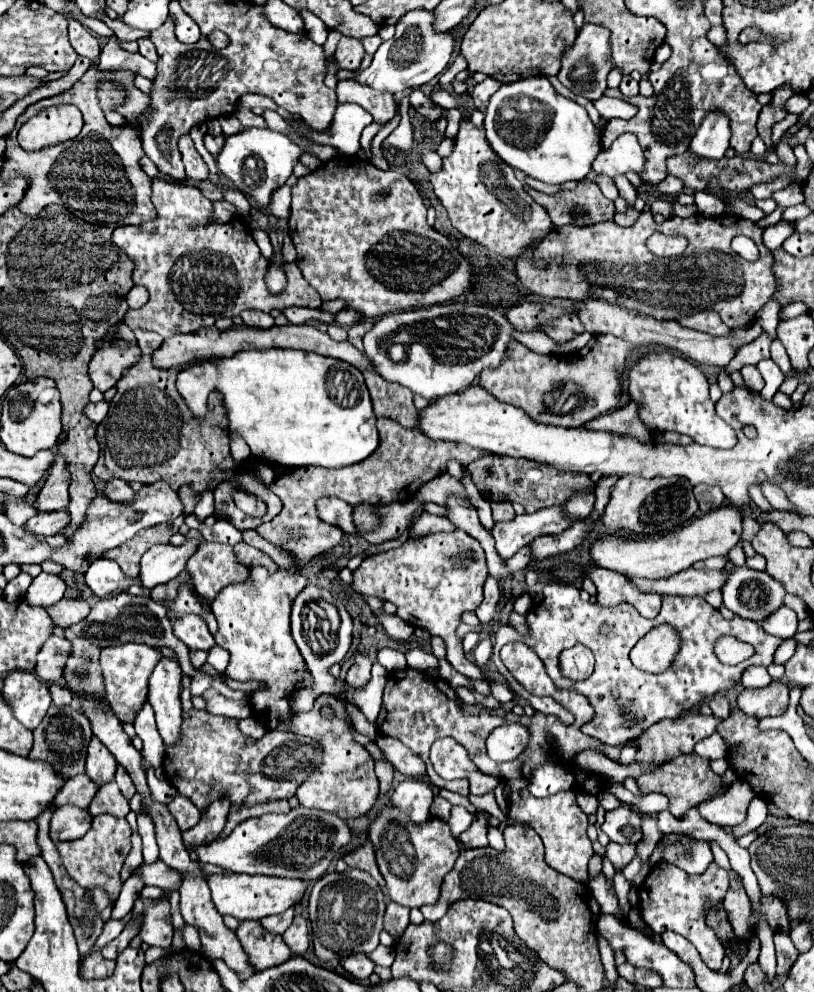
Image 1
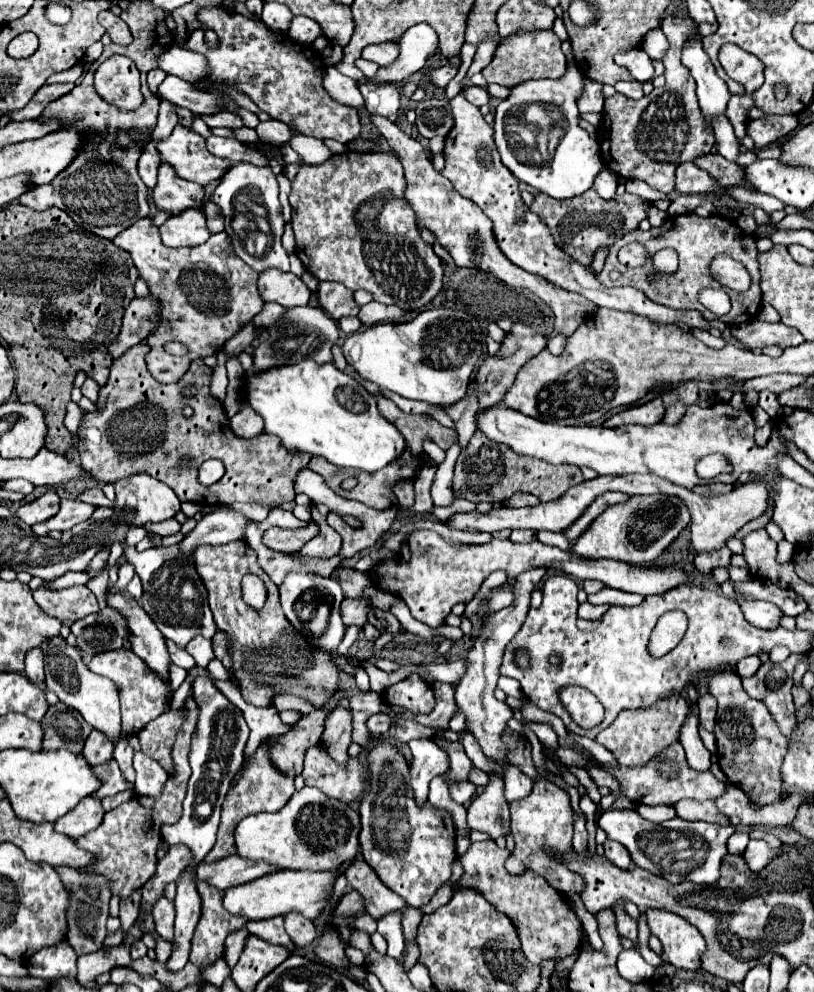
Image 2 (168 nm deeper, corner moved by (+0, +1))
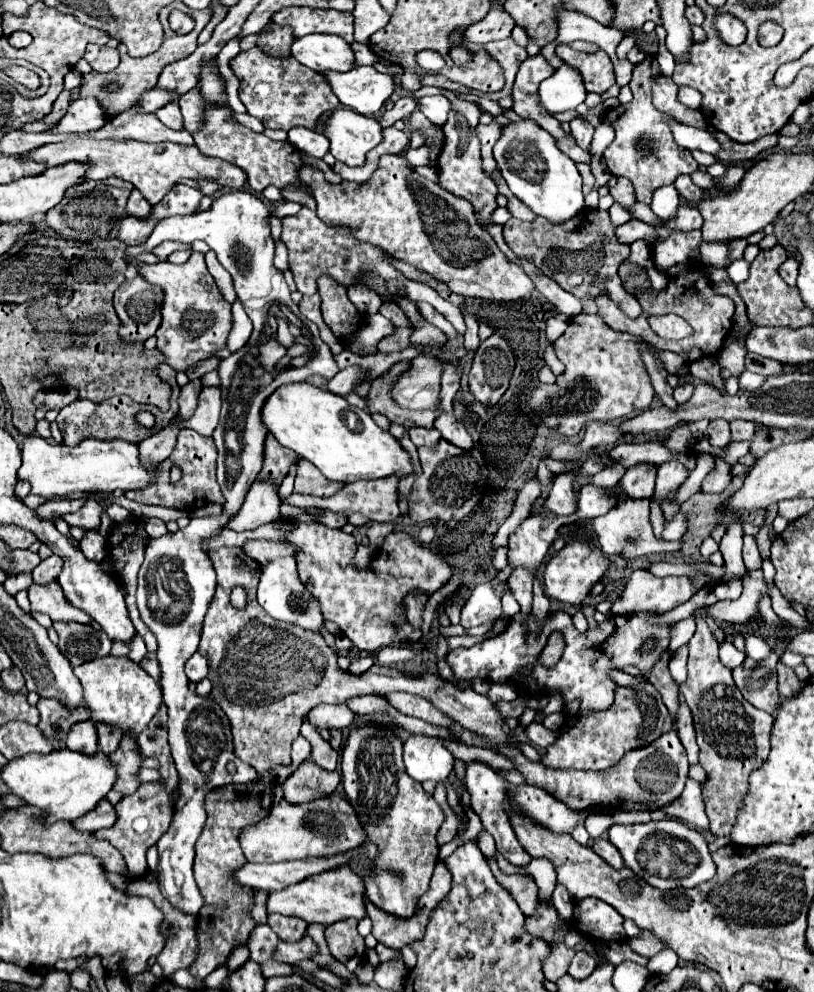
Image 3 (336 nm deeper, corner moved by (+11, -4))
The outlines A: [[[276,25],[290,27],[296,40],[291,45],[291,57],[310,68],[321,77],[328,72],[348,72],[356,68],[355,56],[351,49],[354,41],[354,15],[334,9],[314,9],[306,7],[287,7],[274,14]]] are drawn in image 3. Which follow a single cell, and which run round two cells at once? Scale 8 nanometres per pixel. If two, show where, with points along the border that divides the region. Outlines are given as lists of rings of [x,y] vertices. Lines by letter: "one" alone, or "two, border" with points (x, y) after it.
A: two, border (296, 38), (307, 33), (321, 32), (340, 35), (350, 44)

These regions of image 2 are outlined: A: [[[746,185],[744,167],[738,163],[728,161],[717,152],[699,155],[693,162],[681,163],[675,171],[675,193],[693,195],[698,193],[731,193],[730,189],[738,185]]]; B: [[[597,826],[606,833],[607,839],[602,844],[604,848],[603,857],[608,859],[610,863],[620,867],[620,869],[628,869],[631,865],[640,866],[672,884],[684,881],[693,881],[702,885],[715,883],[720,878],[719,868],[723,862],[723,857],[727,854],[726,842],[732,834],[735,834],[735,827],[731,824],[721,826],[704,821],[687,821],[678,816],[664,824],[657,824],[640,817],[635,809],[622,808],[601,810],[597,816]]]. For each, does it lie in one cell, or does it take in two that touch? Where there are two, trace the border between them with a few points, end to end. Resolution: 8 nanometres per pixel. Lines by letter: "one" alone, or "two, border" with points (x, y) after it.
A: two, border (693, 161), (699, 168), (705, 170), (720, 186), (729, 190)
B: two, border (607, 839), (610, 838), (619, 842), (627, 850), (633, 864)

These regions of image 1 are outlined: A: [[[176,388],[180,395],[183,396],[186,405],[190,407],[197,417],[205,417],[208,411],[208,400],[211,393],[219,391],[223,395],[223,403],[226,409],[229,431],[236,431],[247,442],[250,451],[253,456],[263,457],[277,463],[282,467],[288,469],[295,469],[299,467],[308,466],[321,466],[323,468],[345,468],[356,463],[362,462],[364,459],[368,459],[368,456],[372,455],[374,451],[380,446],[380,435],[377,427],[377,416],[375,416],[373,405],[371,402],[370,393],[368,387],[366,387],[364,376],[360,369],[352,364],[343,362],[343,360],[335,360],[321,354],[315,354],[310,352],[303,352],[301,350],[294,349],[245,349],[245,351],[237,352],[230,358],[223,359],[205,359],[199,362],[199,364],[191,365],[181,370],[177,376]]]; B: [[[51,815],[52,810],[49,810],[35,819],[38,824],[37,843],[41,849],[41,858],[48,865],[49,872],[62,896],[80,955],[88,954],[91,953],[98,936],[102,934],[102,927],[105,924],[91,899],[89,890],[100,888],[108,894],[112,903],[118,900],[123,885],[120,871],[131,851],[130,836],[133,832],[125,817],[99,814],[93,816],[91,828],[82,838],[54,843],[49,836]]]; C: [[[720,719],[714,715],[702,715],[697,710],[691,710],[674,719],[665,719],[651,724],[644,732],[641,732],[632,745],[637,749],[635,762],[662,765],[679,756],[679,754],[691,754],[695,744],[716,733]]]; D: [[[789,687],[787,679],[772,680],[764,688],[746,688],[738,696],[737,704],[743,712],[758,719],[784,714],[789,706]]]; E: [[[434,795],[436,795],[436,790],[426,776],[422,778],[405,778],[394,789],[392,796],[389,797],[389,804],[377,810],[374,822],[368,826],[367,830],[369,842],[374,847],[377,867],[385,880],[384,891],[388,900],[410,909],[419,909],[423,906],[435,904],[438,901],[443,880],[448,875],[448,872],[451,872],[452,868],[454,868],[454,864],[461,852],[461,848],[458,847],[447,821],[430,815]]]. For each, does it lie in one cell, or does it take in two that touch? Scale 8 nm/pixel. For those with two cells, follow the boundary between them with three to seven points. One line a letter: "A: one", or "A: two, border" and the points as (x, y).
A: one
B: two, border (55, 843), (56, 851), (64, 870), (88, 892)
C: one
D: one
E: two, border (389, 802), (416, 823), (431, 817)

